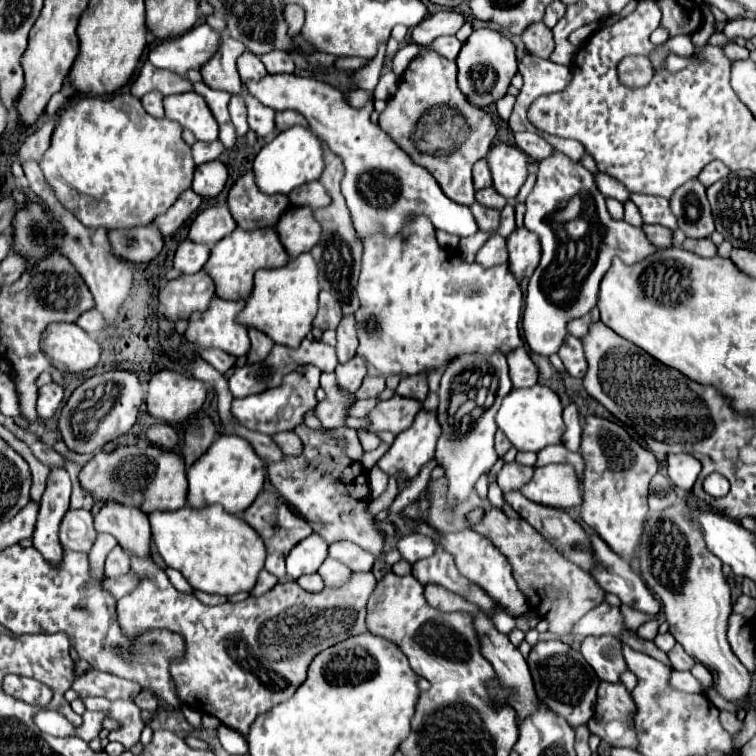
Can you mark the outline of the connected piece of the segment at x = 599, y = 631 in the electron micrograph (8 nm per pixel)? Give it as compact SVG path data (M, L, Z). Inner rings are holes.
M602 602L594 610L590 610L576 626L574 634L580 636L616 636L620 638L626 632L624 618L620 614L620 608L612 608L608 602Z

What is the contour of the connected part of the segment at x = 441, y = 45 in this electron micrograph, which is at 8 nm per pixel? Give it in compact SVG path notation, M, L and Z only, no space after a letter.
M440 36L440 38L436 38L436 40L432 42L432 48L434 48L436 52L440 52L442 56L446 56L448 60L456 60L462 44L458 42L456 36Z

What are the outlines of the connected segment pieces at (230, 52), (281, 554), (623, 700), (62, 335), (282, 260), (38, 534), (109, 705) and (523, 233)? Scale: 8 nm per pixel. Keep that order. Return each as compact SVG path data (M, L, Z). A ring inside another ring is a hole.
M222 38L218 54L202 66L202 80L206 86L214 90L226 90L228 94L236 96L238 90L242 90L240 74L236 70L236 58L244 52L242 42L236 42L232 38Z
M260 492L258 498L254 500L254 504L250 508L246 508L240 514L254 530L258 530L258 534L264 538L266 548L268 548L268 556L266 556L266 570L270 574L274 574L278 580L282 580L286 576L286 568L284 568L284 560L290 554L290 550L304 540L306 536L312 534L312 528L308 522L304 522L304 518L300 518L298 514L294 514L290 510L290 506L286 506L286 502L282 502L282 498L274 492Z
M602 682L598 688L594 716L588 722L588 730L606 740L610 746L624 746L634 750L638 746L638 738L634 734L634 710L636 710L634 700L620 682L618 684ZM610 722L618 722L624 728L620 738L610 738L606 734L606 726Z
M50 324L42 334L42 352L62 372L86 372L100 360L100 346L76 324Z
M236 228L232 234L222 238L212 250L210 250L210 262L206 262L204 270L214 278L216 284L216 296L226 300L246 300L252 292L252 278L254 272L260 268L280 268L288 262L288 254L284 246L278 240L278 234L274 228L262 228L246 232L242 228Z
M52 466L46 478L46 490L40 500L40 512L36 530L32 536L34 548L42 552L42 556L56 564L62 558L62 546L58 542L58 526L68 512L70 504L70 476L64 468Z
M84 698L86 710L98 710L108 718L118 720L120 728L110 730L108 740L118 740L126 748L132 748L140 740L140 732L144 728L140 708L130 700L106 700L106 698Z
M516 228L508 238L506 246L510 252L510 272L518 278L530 278L532 272L536 270L540 262L540 246L538 246L538 236L530 230Z

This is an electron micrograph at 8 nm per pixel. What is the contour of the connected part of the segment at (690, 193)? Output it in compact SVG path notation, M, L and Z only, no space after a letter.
M698 178L682 184L670 198L670 208L678 218L680 230L690 238L708 238L714 232L714 222L710 214L710 204L706 198L706 188Z

